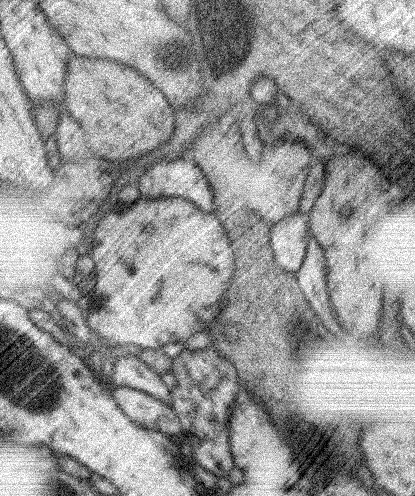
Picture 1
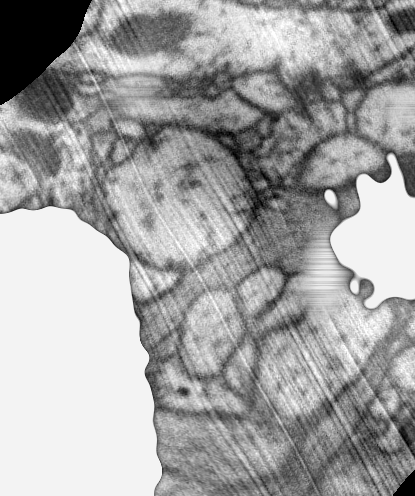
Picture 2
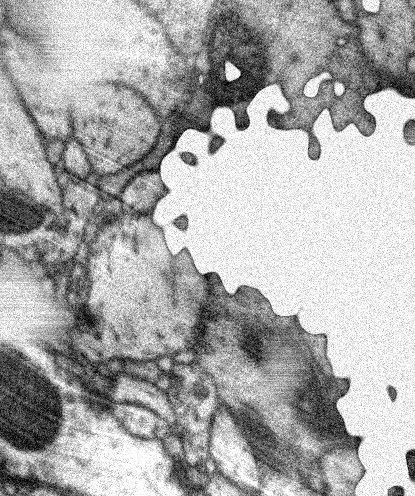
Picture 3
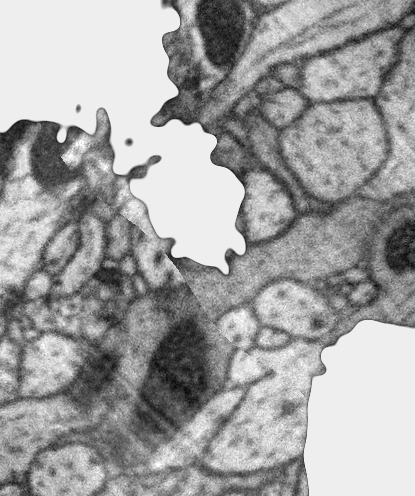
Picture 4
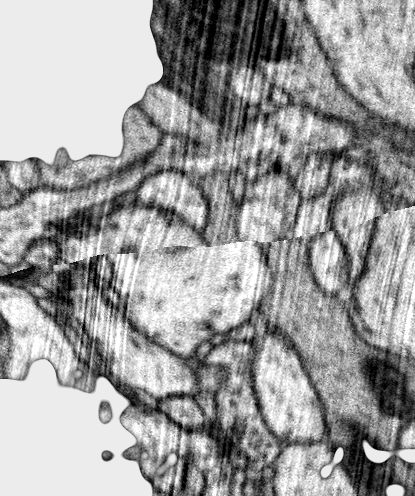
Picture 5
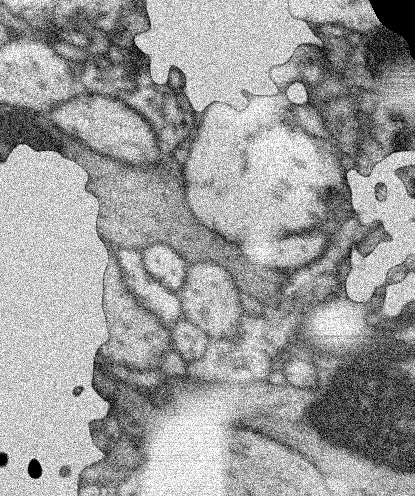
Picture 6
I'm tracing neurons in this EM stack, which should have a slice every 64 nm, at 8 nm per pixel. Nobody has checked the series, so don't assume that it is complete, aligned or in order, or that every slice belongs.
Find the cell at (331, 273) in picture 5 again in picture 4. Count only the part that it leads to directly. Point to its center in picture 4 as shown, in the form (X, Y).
(232, 333)

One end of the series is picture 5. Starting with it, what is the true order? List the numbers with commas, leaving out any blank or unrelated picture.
5, 6, 2, 1, 3, 4

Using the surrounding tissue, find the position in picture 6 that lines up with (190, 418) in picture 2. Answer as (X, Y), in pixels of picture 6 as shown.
(239, 381)

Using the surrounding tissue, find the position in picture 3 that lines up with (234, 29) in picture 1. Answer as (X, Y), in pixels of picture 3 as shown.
(257, 63)

